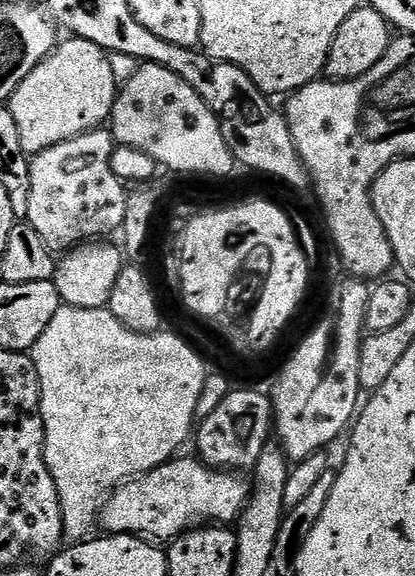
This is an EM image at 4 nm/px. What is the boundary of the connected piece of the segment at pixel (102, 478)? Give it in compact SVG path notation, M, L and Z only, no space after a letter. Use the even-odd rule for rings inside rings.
M61 305L60 311L54 316L54 320L50 320L50 324L46 324L46 332L42 332L42 336L38 336L38 340L32 345L30 353L40 381L40 415L44 421L44 459L48 465L50 476L54 476L54 484L58 488L60 507L64 517L64 536L68 540L84 540L93 533L93 531L91 532L92 525L95 527L98 522L98 511L102 505L100 490L108 492L131 479L140 477L142 474L149 474L154 468L158 468L162 463L169 461L179 451L176 449L187 438L189 441L190 435L198 422L196 417L198 396L202 396L202 384L206 384L210 370L209 367L200 366L202 358L199 353L188 354L188 349L179 344L174 344L172 338L165 338L160 332L139 334L133 330L128 330L106 308L95 310L94 308L74 308L73 306Z

